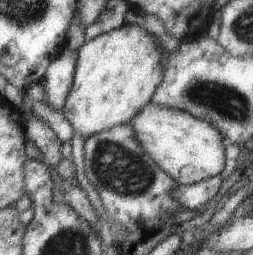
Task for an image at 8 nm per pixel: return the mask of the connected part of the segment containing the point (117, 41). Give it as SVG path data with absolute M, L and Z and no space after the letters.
M130 20L115 30L86 41L75 52L73 86L62 110L75 132L87 138L112 126L129 123L138 110L151 102L163 80L161 57L154 35Z

